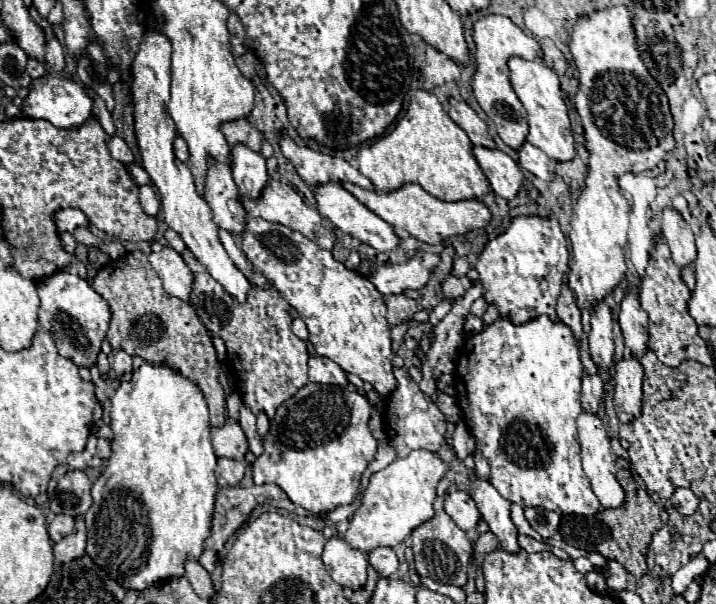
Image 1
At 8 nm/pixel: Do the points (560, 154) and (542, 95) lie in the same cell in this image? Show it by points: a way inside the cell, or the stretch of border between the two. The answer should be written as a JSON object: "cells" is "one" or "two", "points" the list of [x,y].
{"cells":"one","points":[[556,152],[555,129]]}

